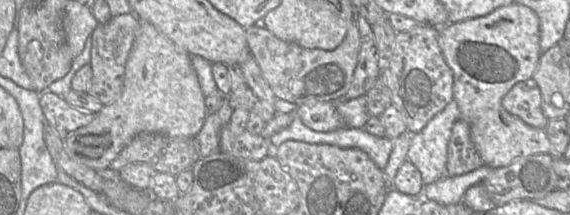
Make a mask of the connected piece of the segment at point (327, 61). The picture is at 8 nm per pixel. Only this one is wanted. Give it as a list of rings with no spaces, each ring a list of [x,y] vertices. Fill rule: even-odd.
[[[353,21],[342,43],[334,50],[304,48],[277,38],[262,25],[246,29],[246,39],[260,70],[276,97],[297,105],[318,101],[335,102],[349,89],[358,62],[360,34]]]

